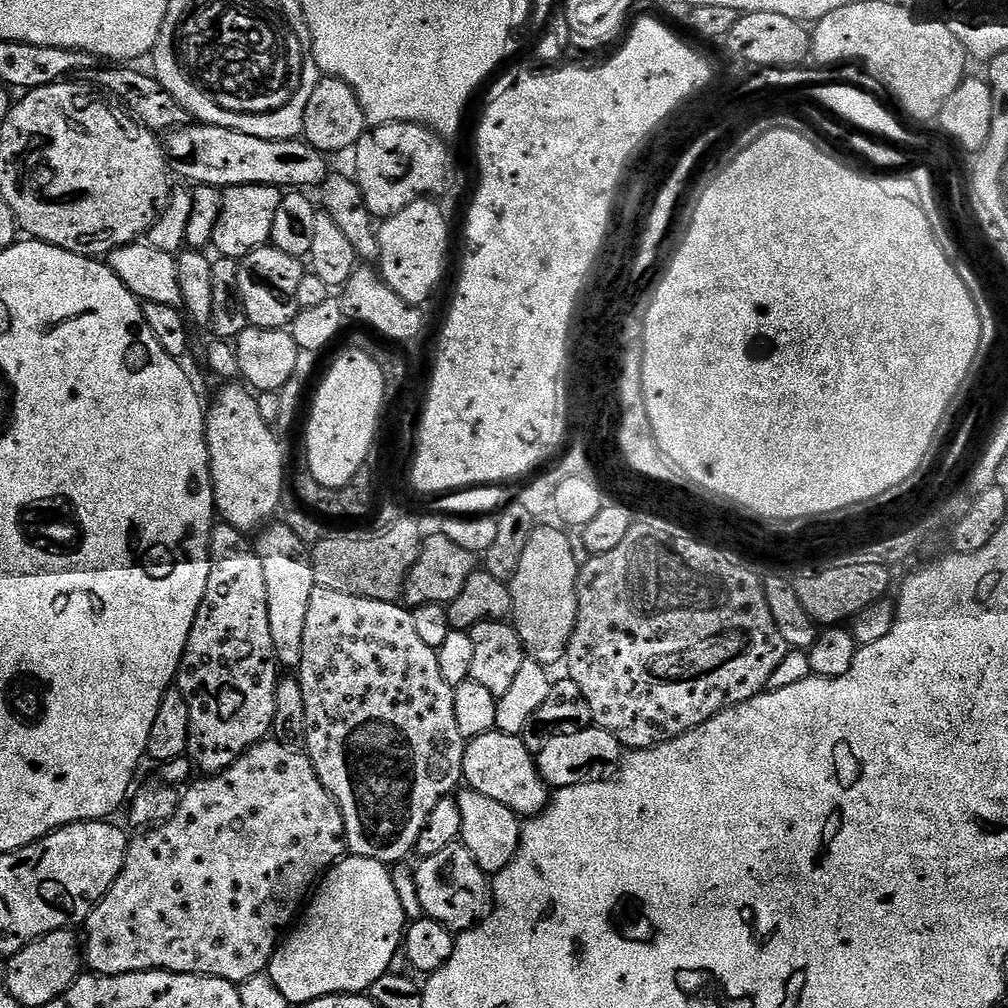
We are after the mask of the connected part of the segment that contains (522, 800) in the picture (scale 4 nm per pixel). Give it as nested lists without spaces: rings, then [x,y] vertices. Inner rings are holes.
[[[495,730],[465,743],[462,780],[467,787],[486,794],[486,798],[494,798],[494,802],[502,802],[502,806],[521,818],[537,816],[550,799],[550,789],[536,767],[536,756],[526,750],[523,739]]]

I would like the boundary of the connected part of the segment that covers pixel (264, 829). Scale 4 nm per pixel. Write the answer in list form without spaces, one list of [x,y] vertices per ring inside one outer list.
[[[265,738],[242,753],[225,772],[208,774],[200,779],[204,780],[197,779],[183,789],[178,810],[168,820],[141,831],[129,839],[126,862],[114,886],[104,895],[100,905],[88,915],[82,928],[82,931],[88,935],[82,940],[82,960],[87,967],[88,964],[92,967],[89,969],[95,975],[121,976],[131,972],[163,970],[195,976],[213,976],[229,980],[231,984],[239,986],[250,978],[267,973],[272,955],[280,947],[282,937],[293,927],[302,905],[309,899],[310,893],[317,887],[324,873],[345,855],[346,841],[342,810],[336,799],[326,790],[326,786],[322,786],[311,760],[303,751],[286,744],[279,744],[275,738]]]

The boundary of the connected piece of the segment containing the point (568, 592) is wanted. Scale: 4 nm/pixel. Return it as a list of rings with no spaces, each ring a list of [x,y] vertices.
[[[537,527],[530,542],[526,542],[526,550],[522,553],[522,562],[518,562],[518,570],[510,581],[516,633],[522,638],[525,653],[531,659],[545,666],[553,666],[552,664],[558,663],[559,660],[561,663],[565,659],[568,640],[572,637],[572,631],[576,625],[578,559],[576,560],[576,552],[572,549],[571,542],[568,541],[569,533],[559,527],[556,528]]]

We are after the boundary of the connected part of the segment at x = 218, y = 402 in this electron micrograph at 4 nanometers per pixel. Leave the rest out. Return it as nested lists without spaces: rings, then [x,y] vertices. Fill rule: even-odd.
[[[228,382],[206,408],[208,457],[219,519],[245,534],[263,529],[281,511],[284,489],[284,448],[273,425],[262,418],[256,396],[243,383]]]

